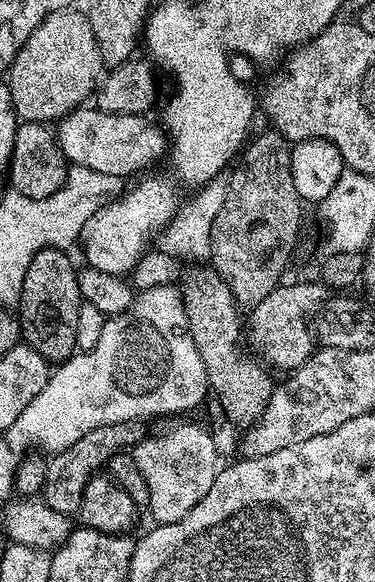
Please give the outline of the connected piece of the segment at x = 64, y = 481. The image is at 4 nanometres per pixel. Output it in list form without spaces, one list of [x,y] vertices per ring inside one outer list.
[[[142,422],[114,423],[85,433],[85,437],[81,437],[81,441],[73,441],[69,449],[54,452],[47,459],[45,485],[41,492],[42,502],[47,503],[49,509],[57,509],[57,513],[74,516],[81,505],[85,485],[89,485],[92,476],[102,472],[112,457],[134,448],[144,434],[145,427]]]

